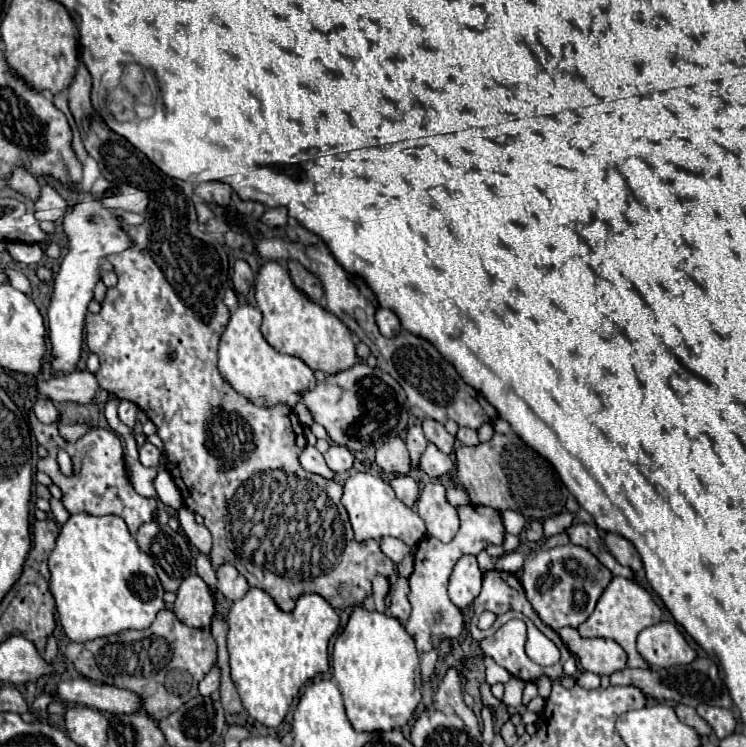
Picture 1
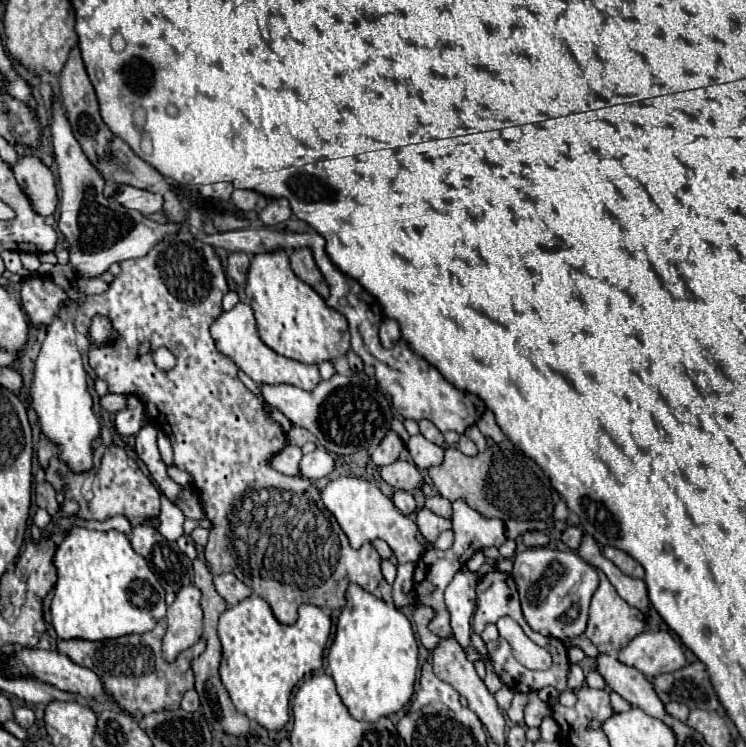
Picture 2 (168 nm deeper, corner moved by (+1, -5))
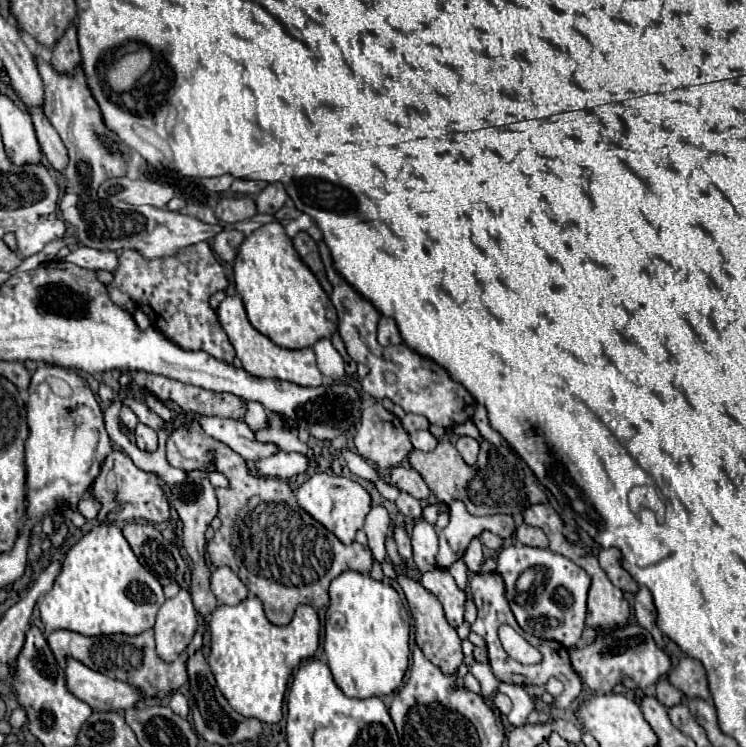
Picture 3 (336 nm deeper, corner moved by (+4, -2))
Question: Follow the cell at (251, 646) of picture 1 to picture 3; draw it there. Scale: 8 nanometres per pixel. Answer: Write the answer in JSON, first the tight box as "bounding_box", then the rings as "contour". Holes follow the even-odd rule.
{"bounding_box":[208,594,320,724],"contour":[[[248,594],[248,598],[236,606],[218,606],[210,614],[208,626],[212,648],[208,664],[228,704],[246,718],[258,718],[266,724],[280,722],[288,678],[294,668],[302,660],[312,658],[318,648],[320,620],[316,610],[302,604],[296,608],[288,626],[276,626],[264,616],[262,602],[254,594]]]}

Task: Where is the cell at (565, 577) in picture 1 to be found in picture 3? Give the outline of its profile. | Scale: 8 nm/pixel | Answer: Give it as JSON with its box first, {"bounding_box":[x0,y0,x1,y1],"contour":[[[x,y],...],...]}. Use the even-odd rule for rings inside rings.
{"bounding_box":[496,544,590,648],"contour":[[[512,544],[502,546],[496,558],[496,574],[504,580],[506,600],[524,632],[542,640],[556,640],[566,648],[578,644],[584,630],[586,594],[590,588],[590,576],[580,566],[552,550]],[[528,568],[536,568],[536,576],[522,584],[520,574]]]}

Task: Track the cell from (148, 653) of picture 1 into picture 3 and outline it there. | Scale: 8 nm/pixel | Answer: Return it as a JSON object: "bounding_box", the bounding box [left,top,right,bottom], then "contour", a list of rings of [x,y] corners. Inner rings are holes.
{"bounding_box":[48,630,188,698],"contour":[[[54,630],[52,634],[48,634],[48,644],[56,660],[62,660],[62,658],[80,660],[88,668],[108,678],[116,678],[132,686],[140,686],[146,698],[166,698],[188,682],[186,660],[176,660],[168,664],[158,658],[154,650],[154,630],[146,630],[138,636],[110,634],[110,636],[96,636],[96,638],[88,638],[70,630]]]}

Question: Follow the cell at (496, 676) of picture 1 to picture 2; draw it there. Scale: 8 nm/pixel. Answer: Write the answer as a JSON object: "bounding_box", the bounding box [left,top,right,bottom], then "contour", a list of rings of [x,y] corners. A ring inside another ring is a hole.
{"bounding_box":[445,571,487,663],"contour":[[[459,571],[453,581],[445,589],[445,605],[451,613],[451,627],[453,627],[453,637],[459,641],[463,651],[467,653],[467,658],[475,662],[480,660],[487,663],[485,656],[480,654],[471,643],[471,617],[475,611],[475,587],[479,583],[477,573],[473,571]]]}

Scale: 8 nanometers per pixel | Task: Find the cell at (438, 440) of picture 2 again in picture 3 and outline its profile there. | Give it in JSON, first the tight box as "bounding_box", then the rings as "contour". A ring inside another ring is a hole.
{"bounding_box":[402,414,428,432],"contour":[[[406,414],[402,418],[402,426],[406,432],[416,432],[416,430],[426,430],[428,428],[428,420],[420,414]]]}

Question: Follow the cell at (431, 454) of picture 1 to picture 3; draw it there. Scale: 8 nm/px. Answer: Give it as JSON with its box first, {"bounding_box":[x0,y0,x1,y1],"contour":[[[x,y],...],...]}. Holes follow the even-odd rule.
{"bounding_box":[412,430,438,452],"contour":[[[418,430],[412,434],[412,446],[418,450],[428,452],[428,450],[434,450],[436,444],[438,444],[438,440],[428,430]]]}

